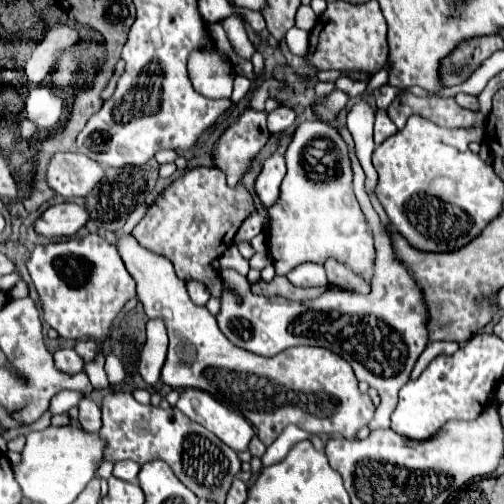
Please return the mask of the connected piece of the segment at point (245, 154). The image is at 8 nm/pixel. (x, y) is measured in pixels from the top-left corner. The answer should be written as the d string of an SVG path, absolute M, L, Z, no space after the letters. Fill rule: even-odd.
M244 109L244 113L224 129L212 147L212 161L226 173L228 185L240 181L240 177L250 169L252 159L266 145L268 137L266 113L252 109Z

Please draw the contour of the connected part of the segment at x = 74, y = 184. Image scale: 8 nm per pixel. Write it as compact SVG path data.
M56 153L50 159L48 185L64 199L86 197L104 177L104 167L82 153Z

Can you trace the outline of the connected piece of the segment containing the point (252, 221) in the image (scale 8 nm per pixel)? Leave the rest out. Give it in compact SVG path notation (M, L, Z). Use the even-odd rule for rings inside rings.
M260 213L250 215L250 217L242 223L242 227L240 227L240 231L236 233L234 239L238 239L238 241L252 239L252 237L256 237L256 235L262 231L262 227L264 227L264 219L262 219L262 215L260 215Z

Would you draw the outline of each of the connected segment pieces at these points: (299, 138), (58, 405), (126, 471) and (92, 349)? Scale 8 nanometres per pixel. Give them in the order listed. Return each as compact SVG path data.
M302 121L296 127L294 139L286 151L286 169L288 171L280 187L280 199L270 207L272 221L268 231L268 253L274 259L272 265L276 275L286 275L296 265L306 261L324 263L328 257L334 257L336 261L348 265L354 273L362 275L364 281L370 281L374 273L374 241L364 213L352 193L352 169L346 143L342 141L340 133L322 121Z
M64 389L60 393L56 393L50 401L50 411L52 413L66 413L70 407L78 405L78 401L84 397L84 393L80 391L70 391L70 389Z
M126 459L126 461L118 461L114 465L114 475L120 477L122 481L130 481L130 483L136 483L138 481L138 471L140 471L140 465Z
M86 341L86 343L76 343L74 351L84 359L84 363L90 363L90 361L96 359L100 347L98 347L94 341Z

